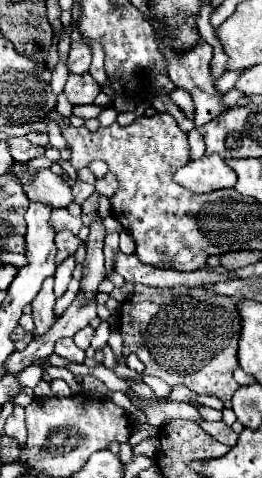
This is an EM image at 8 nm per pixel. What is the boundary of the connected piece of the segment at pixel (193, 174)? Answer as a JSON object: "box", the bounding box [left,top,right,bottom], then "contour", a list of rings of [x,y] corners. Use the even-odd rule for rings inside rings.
{"box":[175,154,237,192],"contour":[[[213,154],[191,160],[183,168],[179,168],[175,172],[175,180],[193,192],[213,192],[221,188],[233,188],[237,176],[221,156]]]}

